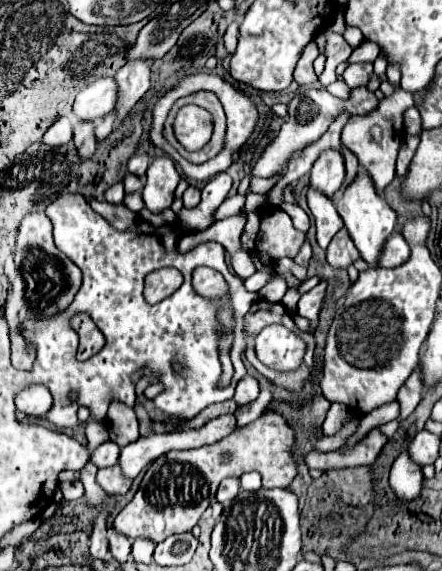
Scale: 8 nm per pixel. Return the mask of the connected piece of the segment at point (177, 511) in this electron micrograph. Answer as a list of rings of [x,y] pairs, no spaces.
[[[262,413],[256,421],[236,427],[228,437],[212,445],[170,451],[154,461],[146,471],[140,489],[114,519],[114,529],[126,535],[128,539],[148,537],[154,543],[164,541],[170,535],[192,531],[200,515],[210,505],[210,497],[216,495],[216,489],[224,477],[240,477],[248,471],[258,471],[262,475],[262,487],[288,487],[298,475],[298,463],[294,459],[296,437],[294,429],[286,425],[278,413]]]

